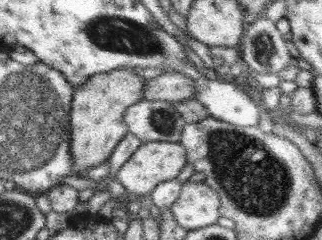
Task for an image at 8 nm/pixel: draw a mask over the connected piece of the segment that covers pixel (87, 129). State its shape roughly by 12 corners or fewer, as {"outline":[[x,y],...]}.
{"outline":[[134,69],[87,78],[72,92],[74,174],[104,163],[144,98]]}

